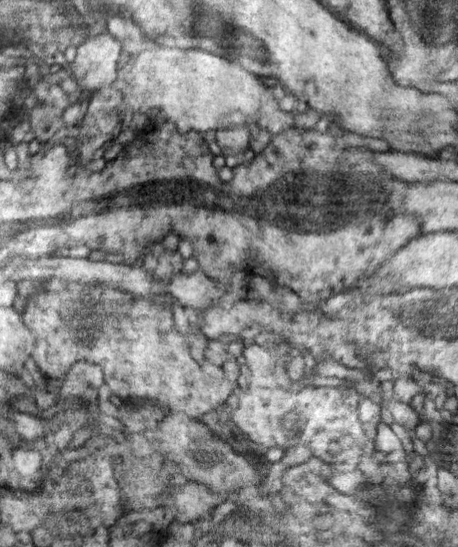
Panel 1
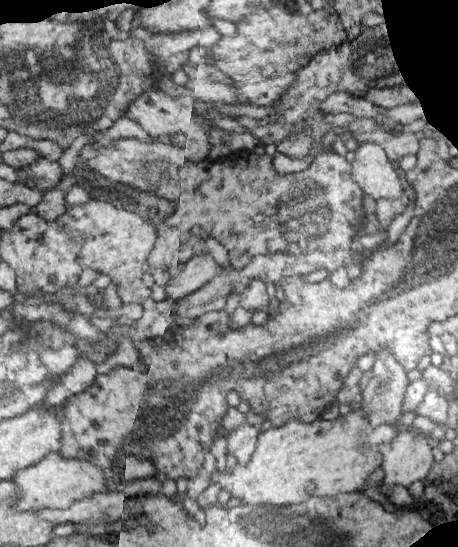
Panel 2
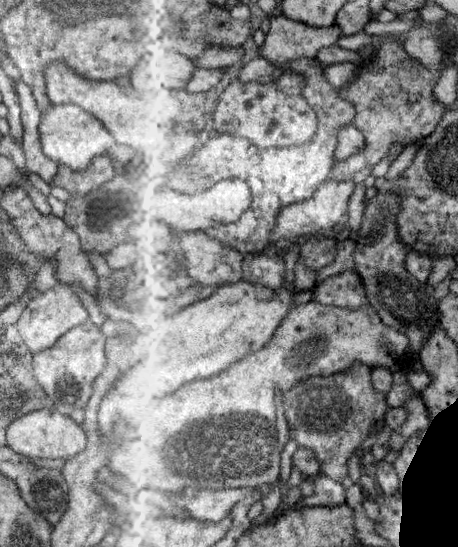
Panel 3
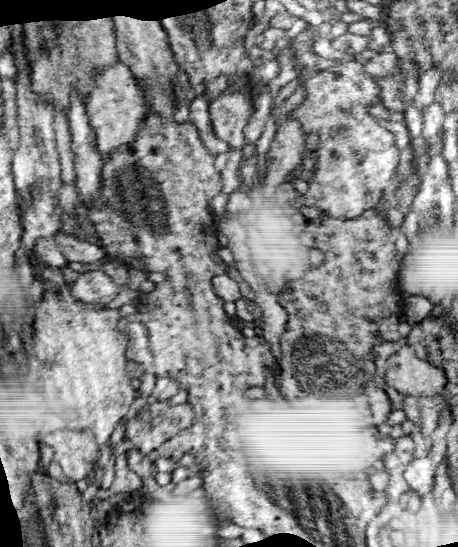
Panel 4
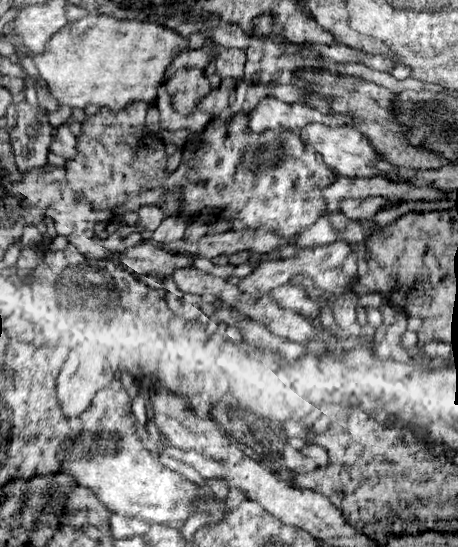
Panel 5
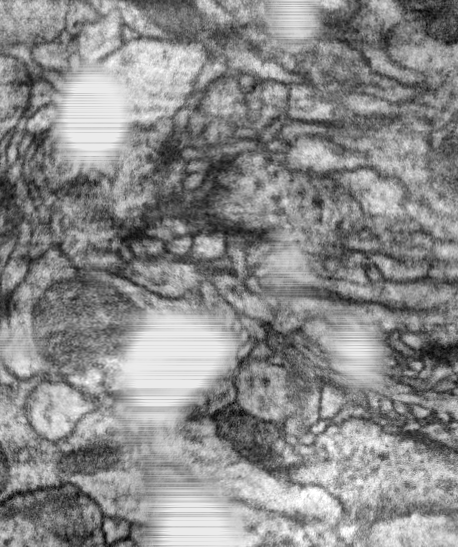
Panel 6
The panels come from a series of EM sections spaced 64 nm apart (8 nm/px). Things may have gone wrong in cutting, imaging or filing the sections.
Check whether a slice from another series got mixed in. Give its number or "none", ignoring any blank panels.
3

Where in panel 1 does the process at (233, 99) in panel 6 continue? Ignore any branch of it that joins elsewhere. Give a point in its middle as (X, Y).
(233, 141)

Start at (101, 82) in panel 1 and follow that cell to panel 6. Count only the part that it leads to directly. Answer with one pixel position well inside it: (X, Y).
(96, 41)

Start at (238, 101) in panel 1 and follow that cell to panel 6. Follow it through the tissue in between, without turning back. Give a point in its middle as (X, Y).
(144, 82)

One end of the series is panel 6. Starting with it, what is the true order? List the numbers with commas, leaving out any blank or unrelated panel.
6, 5, 4, 2, 1

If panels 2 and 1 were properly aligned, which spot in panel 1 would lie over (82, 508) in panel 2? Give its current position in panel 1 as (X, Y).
(425, 172)

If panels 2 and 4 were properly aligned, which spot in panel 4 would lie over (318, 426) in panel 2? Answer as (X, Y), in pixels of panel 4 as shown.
(119, 359)

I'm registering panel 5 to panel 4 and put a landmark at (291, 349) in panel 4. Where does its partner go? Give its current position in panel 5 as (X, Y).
(107, 274)

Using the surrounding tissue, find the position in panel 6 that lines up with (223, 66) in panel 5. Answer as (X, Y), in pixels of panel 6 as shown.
(263, 96)

